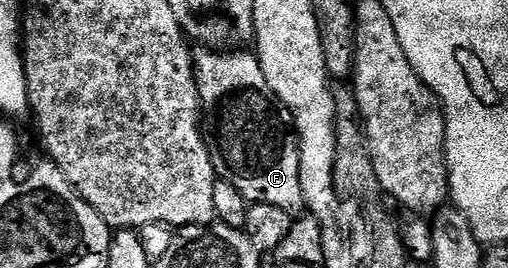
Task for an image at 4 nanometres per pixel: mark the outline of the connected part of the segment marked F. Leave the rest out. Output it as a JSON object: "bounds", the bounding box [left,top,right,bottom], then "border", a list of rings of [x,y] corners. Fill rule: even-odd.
{"bounds":[193,50,304,214],"border":[[[201,50],[193,57],[193,73],[201,99],[205,144],[218,177],[231,182],[250,204],[279,206],[279,210],[287,210],[290,214],[304,213],[303,186],[299,182],[301,142],[292,123],[279,111],[279,101],[271,86],[267,86],[267,78],[263,78],[256,55],[249,50]]]}

